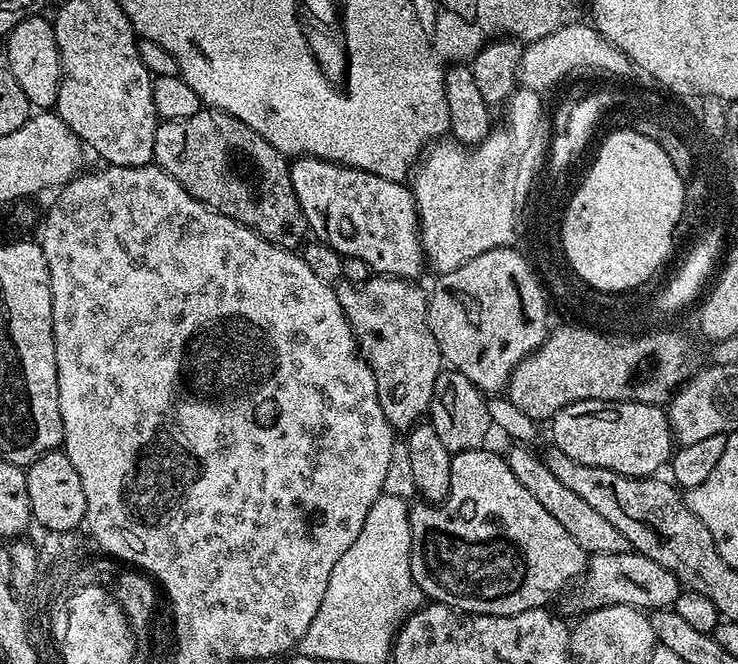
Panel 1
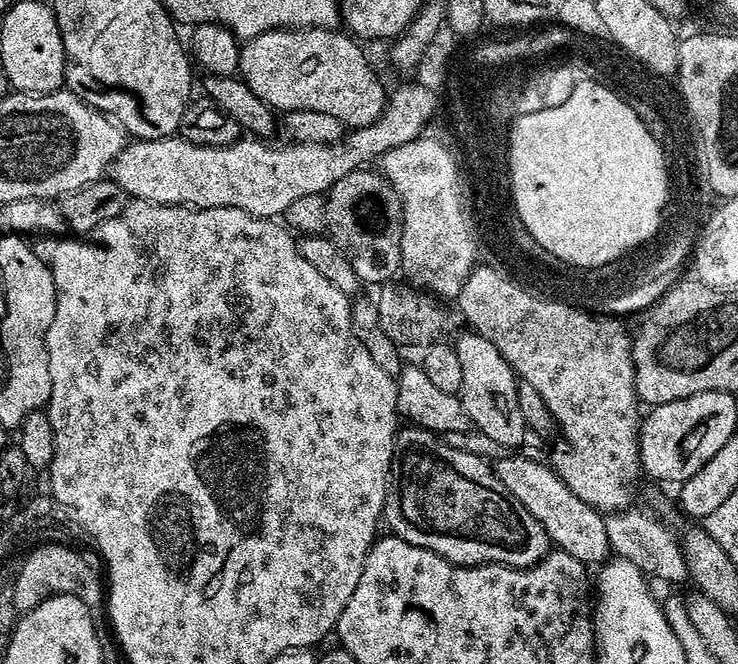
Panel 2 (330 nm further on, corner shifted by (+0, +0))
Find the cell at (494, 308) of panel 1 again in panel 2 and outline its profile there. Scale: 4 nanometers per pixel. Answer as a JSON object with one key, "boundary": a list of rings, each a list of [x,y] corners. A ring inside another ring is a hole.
{"boundary":[[[465,330],[454,347],[458,354],[458,363],[462,366],[462,386],[459,390],[460,401],[466,414],[472,420],[472,428],[480,431],[488,440],[501,444],[504,450],[516,450],[526,435],[526,427],[518,406],[516,386],[518,377],[494,346],[477,332]]]}

